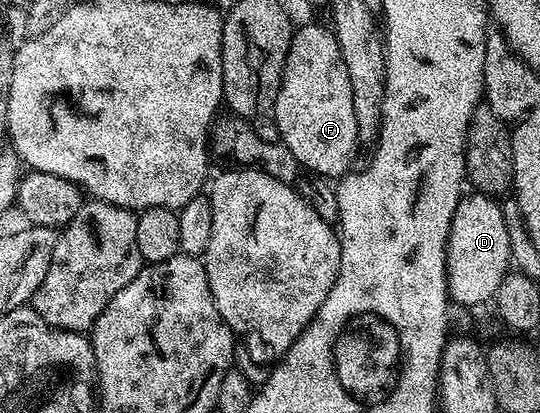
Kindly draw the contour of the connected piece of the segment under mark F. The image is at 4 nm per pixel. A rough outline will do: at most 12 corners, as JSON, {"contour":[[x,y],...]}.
{"contour":[[328,26],[294,30],[271,114],[306,172],[340,177],[359,140]]}

